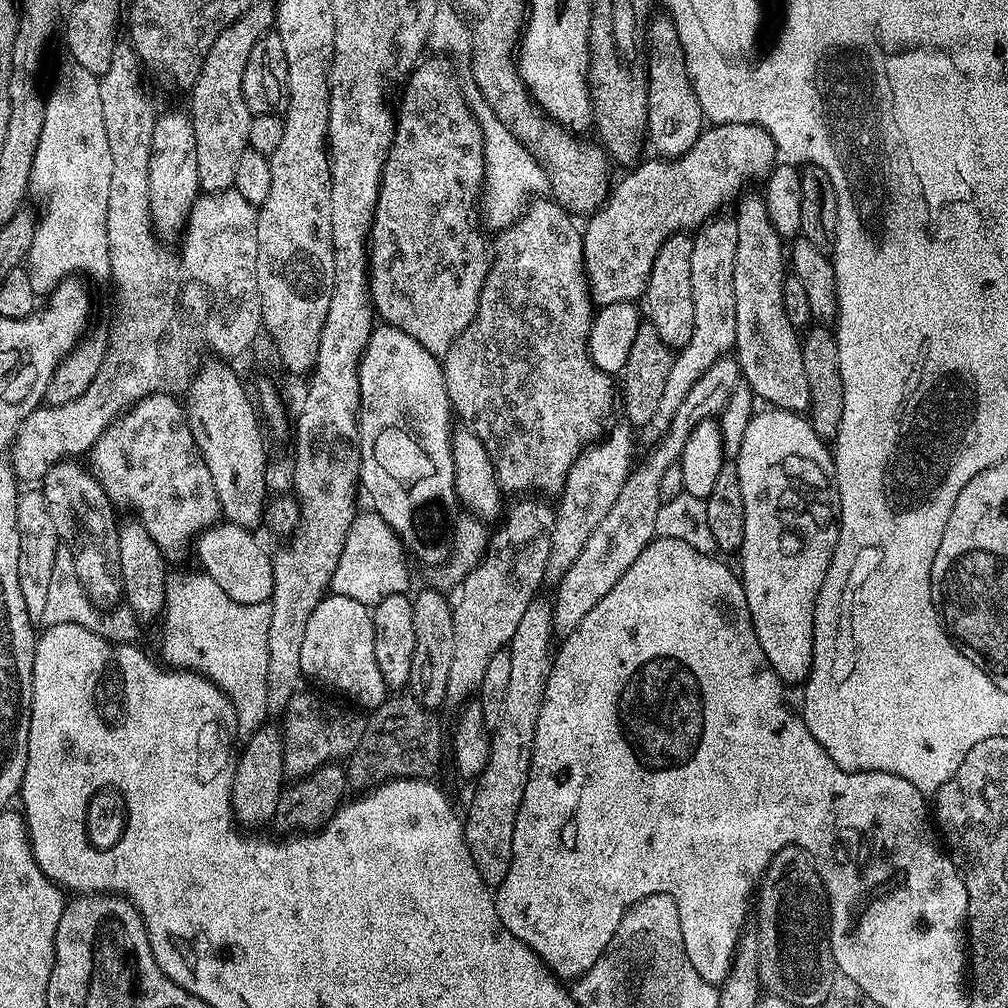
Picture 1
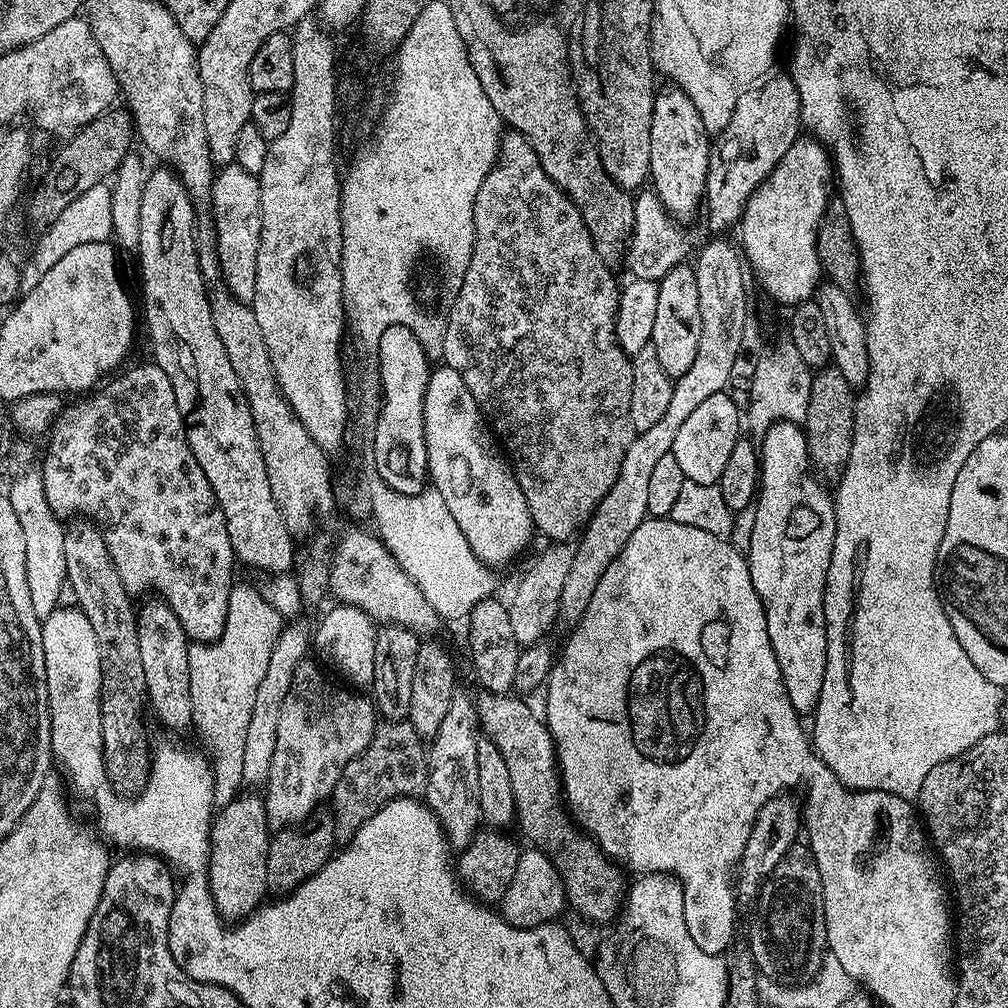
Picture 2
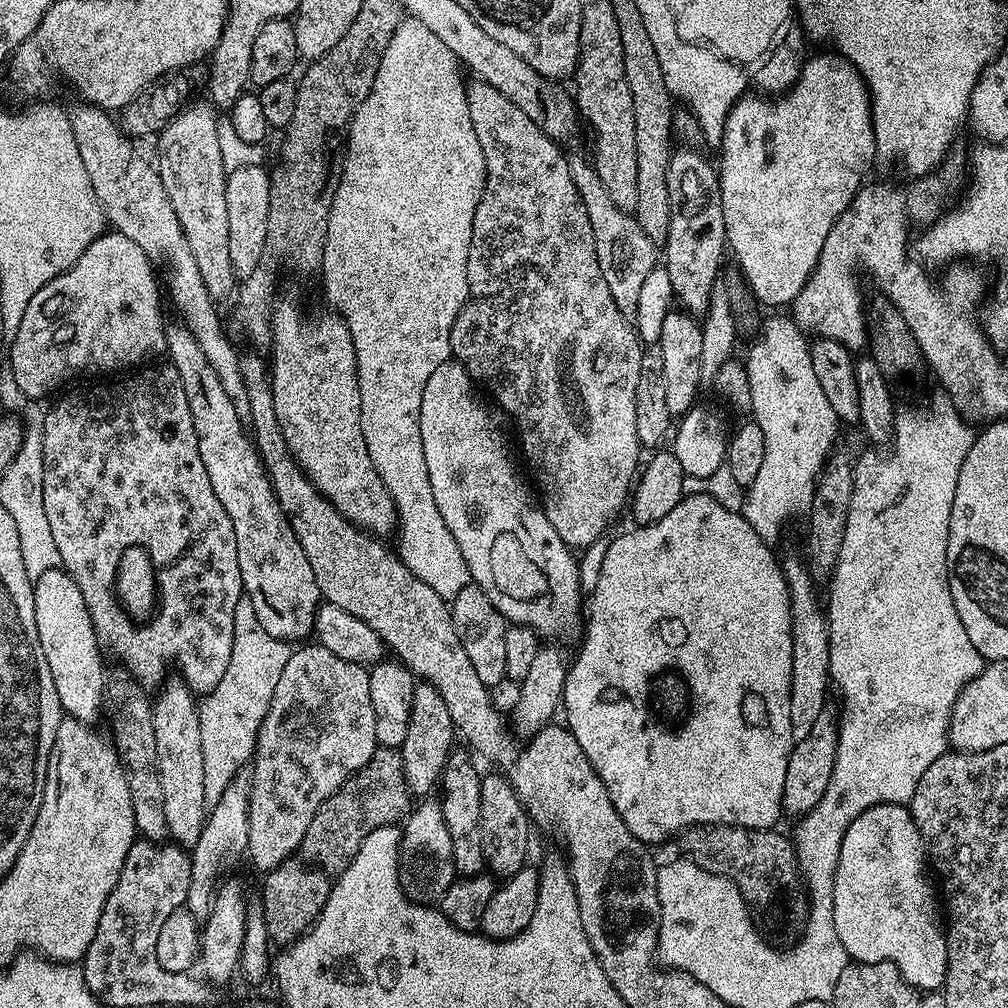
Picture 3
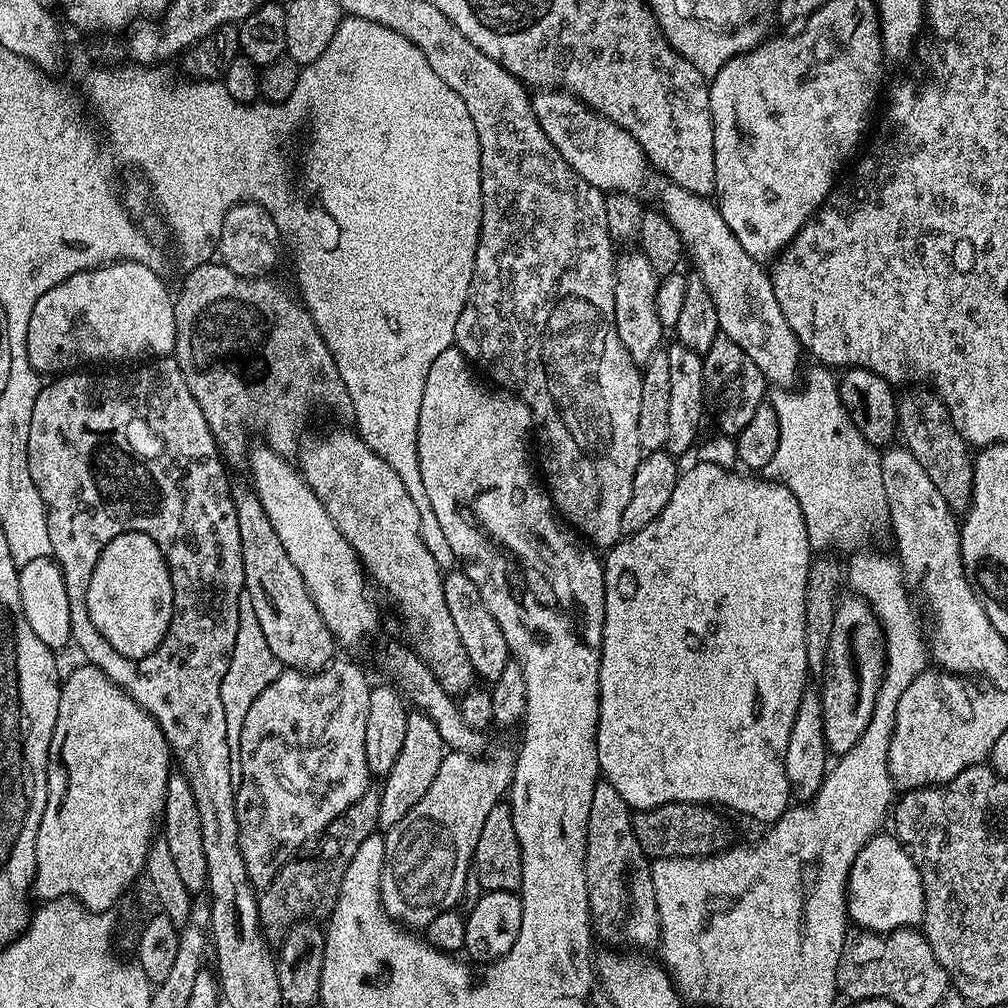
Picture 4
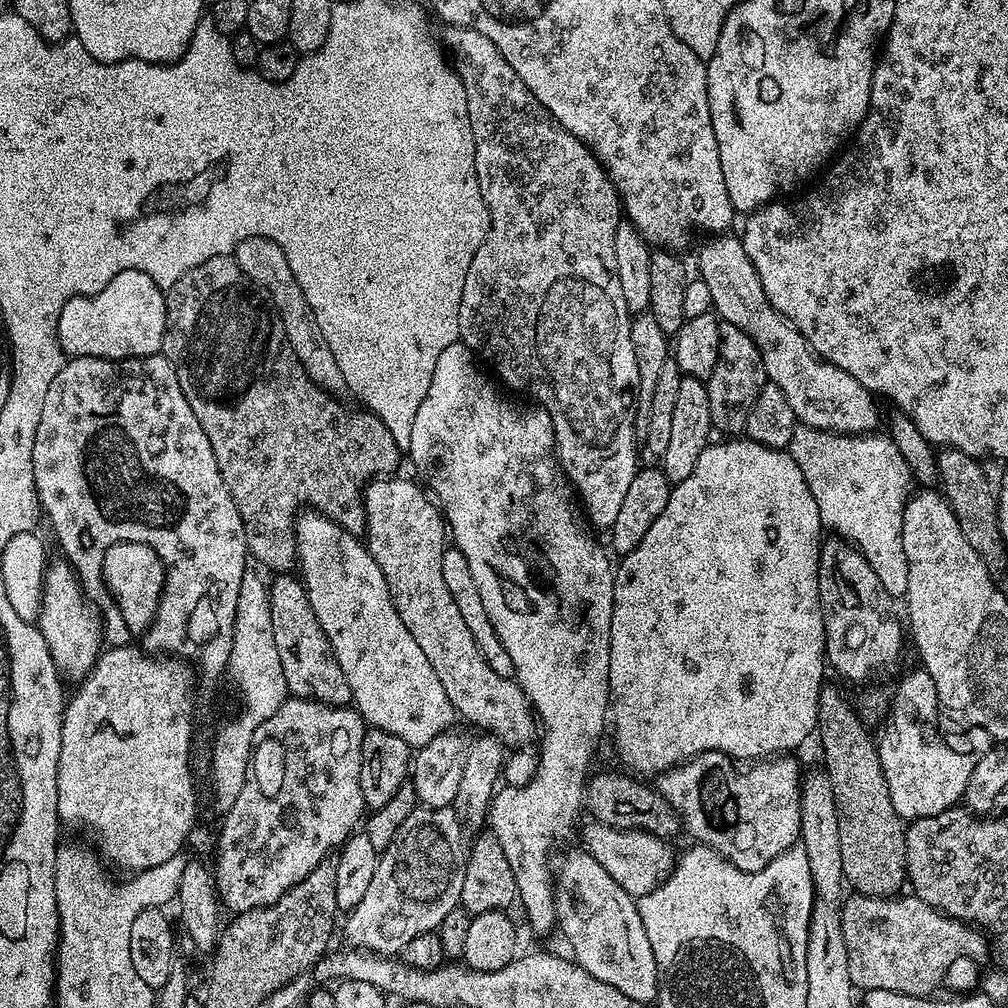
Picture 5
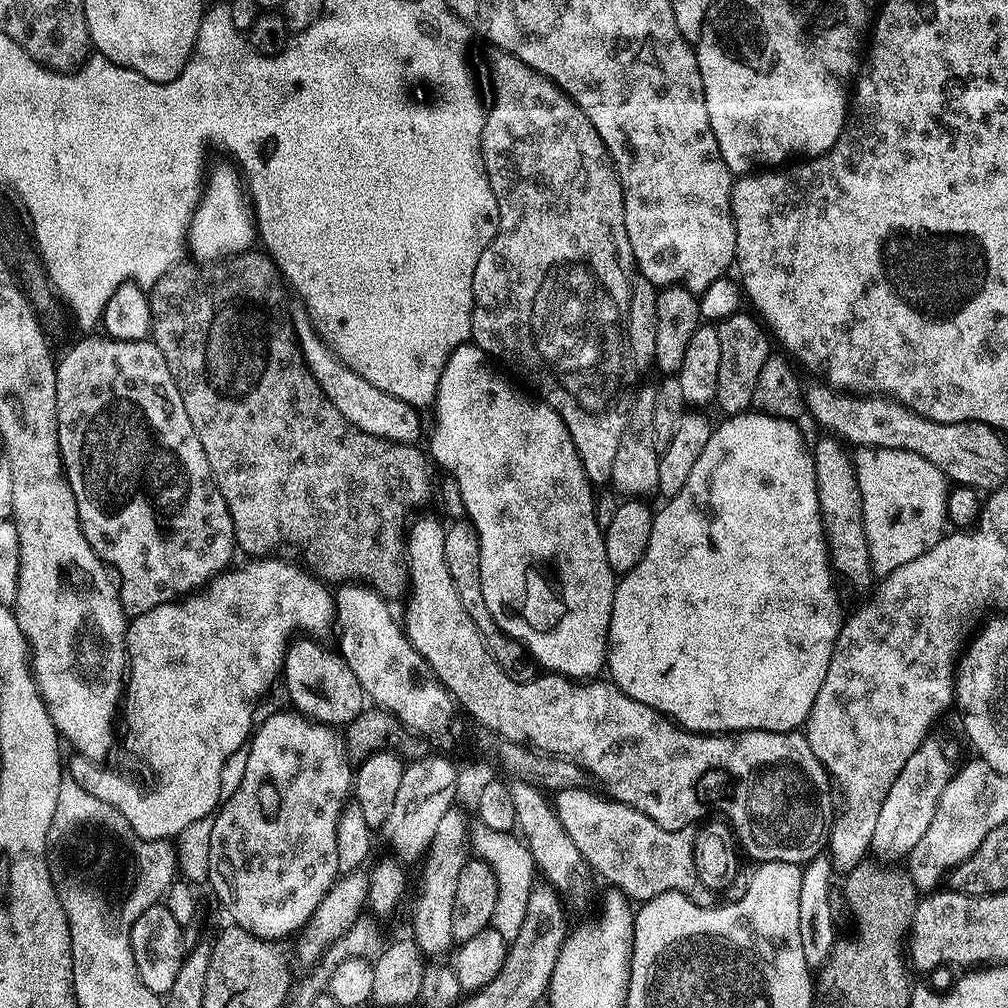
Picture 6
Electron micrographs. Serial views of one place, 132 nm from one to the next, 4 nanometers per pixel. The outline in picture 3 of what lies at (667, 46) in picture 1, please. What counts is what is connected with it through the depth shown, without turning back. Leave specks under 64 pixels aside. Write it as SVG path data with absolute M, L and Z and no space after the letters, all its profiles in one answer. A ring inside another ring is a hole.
M677 147L670 158L666 174L666 186L670 190L670 230L668 241L662 245L662 267L666 273L666 284L671 295L680 299L679 307L697 317L703 317L710 306L712 291L718 287L716 275L720 272L720 262L726 256L726 222L722 218L722 194L717 169L700 152L692 148Z

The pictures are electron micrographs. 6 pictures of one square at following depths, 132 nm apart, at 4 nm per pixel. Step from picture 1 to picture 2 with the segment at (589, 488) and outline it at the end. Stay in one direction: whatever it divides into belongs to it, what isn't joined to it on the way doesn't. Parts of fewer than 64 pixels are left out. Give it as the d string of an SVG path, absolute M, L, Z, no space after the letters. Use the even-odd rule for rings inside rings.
M552 542L549 548L529 566L524 577L516 584L516 593L507 601L510 614L510 626L514 629L514 638L522 646L543 641L551 630L552 623L557 623L560 615L562 586L570 574L570 564L574 562L575 547L568 542Z

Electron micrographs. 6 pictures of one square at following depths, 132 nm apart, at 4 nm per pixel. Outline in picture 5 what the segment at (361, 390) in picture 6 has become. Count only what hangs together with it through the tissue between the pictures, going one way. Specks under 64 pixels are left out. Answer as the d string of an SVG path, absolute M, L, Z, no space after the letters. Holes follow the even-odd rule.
M248 236L236 247L234 259L245 276L263 288L272 299L272 305L282 318L290 350L294 350L298 362L302 362L302 370L310 374L319 388L333 394L344 392L346 387L342 370L338 370L338 361L335 360L330 345L326 343L318 321L314 319L314 310L310 310L310 302L306 302L306 294L302 294L302 286L298 286L298 278L294 278L294 270L290 270L290 262L286 262L286 254L282 254L282 246L265 236Z

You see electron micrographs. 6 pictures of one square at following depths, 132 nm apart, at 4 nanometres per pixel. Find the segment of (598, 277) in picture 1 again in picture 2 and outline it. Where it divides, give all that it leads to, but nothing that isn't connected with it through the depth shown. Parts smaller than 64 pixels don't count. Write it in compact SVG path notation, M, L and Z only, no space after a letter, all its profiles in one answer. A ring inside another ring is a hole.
M769 75L759 86L739 93L730 122L723 133L715 137L702 205L706 216L708 212L708 228L712 234L724 234L727 228L735 229L739 225L754 190L758 190L778 162L786 158L786 150L801 139L798 90L791 75L776 75ZM641 191L635 197L632 209L634 222L626 245L626 265L628 264L633 277L658 282L666 274L670 274L674 266L685 263L693 255L692 236L684 229L687 227L681 221L674 220L666 211L655 191Z

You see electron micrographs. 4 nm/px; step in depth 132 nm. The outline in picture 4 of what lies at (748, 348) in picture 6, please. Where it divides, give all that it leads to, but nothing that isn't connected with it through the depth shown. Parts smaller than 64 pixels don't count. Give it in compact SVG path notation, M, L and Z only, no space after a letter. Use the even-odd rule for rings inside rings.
M718 335L714 338L714 346L704 357L704 403L707 411L716 419L716 424L721 433L725 436L737 437L742 430L746 430L750 418L754 418L754 410L765 403L766 381L762 370L754 366L750 354L742 350L735 342L730 342L730 338Z

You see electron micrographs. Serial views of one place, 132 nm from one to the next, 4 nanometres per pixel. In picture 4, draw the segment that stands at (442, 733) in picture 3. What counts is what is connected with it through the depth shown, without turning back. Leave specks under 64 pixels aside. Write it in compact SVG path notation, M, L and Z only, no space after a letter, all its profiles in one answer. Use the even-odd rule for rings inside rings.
M409 711L406 738L402 738L398 762L394 762L394 770L390 770L390 774L383 777L384 788L379 789L380 805L376 823L381 829L393 828L398 822L402 822L406 814L410 814L410 810L414 810L414 806L418 806L418 802L422 802L422 794L430 790L430 782L434 782L438 766L442 766L445 751L442 734L438 734L438 726L434 726L427 711Z

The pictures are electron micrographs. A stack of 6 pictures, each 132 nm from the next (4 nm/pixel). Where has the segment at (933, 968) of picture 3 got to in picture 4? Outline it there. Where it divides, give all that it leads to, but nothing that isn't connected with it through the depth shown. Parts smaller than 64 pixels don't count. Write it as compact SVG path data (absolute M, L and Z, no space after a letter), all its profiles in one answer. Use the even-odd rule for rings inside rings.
M876 834L860 848L854 858L852 869L848 875L848 919L857 929L883 933L884 924L880 920L871 920L860 913L860 899L864 896L864 888L872 887L872 892L880 896L876 904L884 908L884 920L888 923L888 932L897 932L900 928L911 928L923 925L924 891L922 878L918 874L918 866L912 861L912 855L903 848L895 835L881 836Z

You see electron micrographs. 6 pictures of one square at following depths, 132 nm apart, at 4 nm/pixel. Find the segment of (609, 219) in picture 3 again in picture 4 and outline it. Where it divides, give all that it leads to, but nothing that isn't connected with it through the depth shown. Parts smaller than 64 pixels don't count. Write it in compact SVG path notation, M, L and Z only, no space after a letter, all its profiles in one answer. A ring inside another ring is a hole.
M643 251L620 252L616 257L616 286L614 312L616 329L622 344L637 367L644 368L657 352L661 351L666 325L658 307L658 277Z

